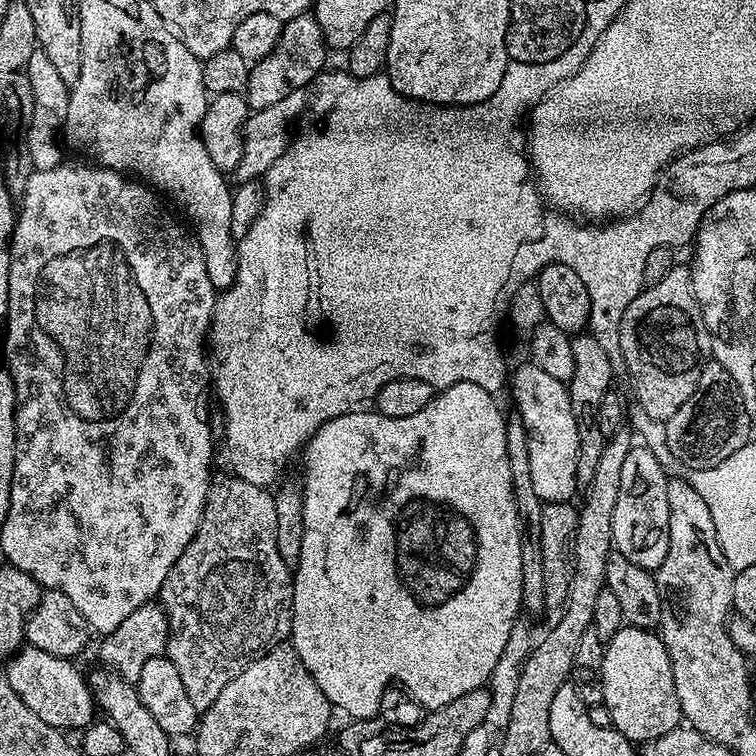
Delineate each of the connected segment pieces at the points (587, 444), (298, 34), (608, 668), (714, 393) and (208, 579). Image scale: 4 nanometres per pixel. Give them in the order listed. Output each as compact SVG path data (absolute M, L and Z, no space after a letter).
M591 334L572 336L574 350L574 376L566 381L570 394L570 410L574 414L574 422L578 426L578 470L577 481L587 486L598 470L598 461L602 459L606 438L602 430L598 430L598 406L602 406L604 393L613 387L614 373L610 366L610 358L606 358L606 350L598 343L598 338Z
M311 11L303 12L294 18L283 21L283 25L284 29L274 50L270 50L270 54L266 54L266 58L255 61L251 65L246 89L249 109L274 106L274 102L282 102L282 98L286 98L286 94L299 88L308 88L325 71L324 59L330 55L330 49L324 43L324 35L318 26L315 15Z
M625 626L606 641L604 661L602 662L602 688L604 704L609 708L613 718L612 727L616 728L626 739L633 742L657 740L681 727L680 703L674 690L674 674L666 646L660 641L655 631L646 628Z
M709 359L698 374L694 394L690 394L666 422L666 446L670 446L673 461L681 460L688 470L713 468L718 462L730 458L734 450L742 450L742 446L749 443L752 428L754 422L748 417L742 394L734 378L730 378L730 370Z
M235 474L227 475L217 475L213 479L206 498L202 522L198 526L190 546L186 546L186 550L182 550L182 558L178 558L178 562L174 562L170 574L166 574L166 582L162 582L158 597L158 603L164 609L168 619L166 655L170 662L174 662L174 666L178 669L178 675L182 678L182 686L186 686L186 694L190 698L190 702L194 702L197 713L200 714L208 709L214 702L214 698L218 698L218 694L222 694L222 689L230 681L238 678L238 674L242 674L244 667L263 656L271 648L277 648L278 645L285 643L292 635L292 578L294 572L293 569L286 566L286 562L282 562L282 554L278 554L278 542L274 538L274 534L278 530L278 513L274 510L276 497L268 488L254 486L254 482L246 482Z

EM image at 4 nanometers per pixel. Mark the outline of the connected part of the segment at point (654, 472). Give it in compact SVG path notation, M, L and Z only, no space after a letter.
M634 446L630 454L626 454L626 463L622 466L622 486L618 490L618 503L614 506L614 526L612 542L615 551L621 552L630 562L649 570L659 568L666 558L668 549L668 531L670 530L670 506L668 505L668 481L665 465L654 458L654 454L643 446Z

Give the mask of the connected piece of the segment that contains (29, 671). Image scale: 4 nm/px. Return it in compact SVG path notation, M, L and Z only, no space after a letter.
M24 646L7 664L8 681L14 686L14 694L18 694L42 722L61 730L83 730L93 723L98 712L97 702L85 673L80 673L71 659L63 660L54 654L46 654L46 650Z

